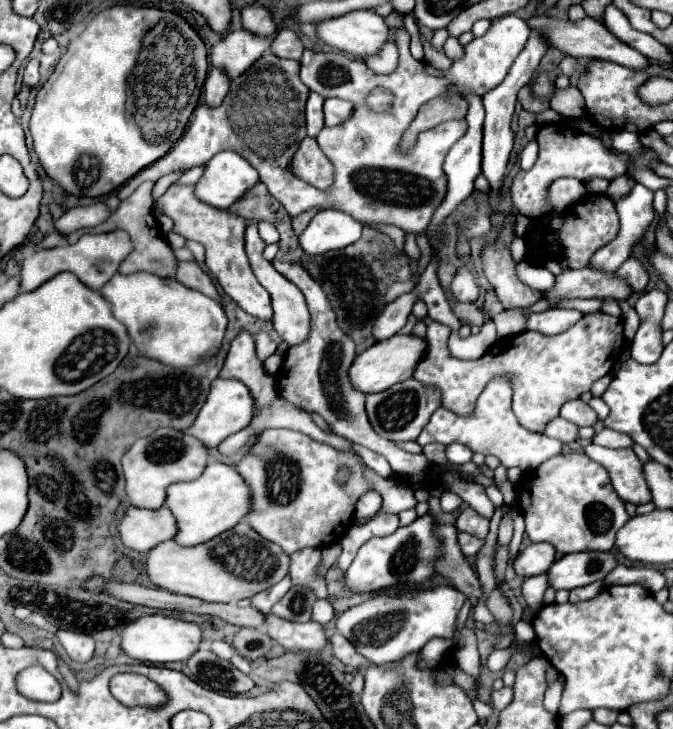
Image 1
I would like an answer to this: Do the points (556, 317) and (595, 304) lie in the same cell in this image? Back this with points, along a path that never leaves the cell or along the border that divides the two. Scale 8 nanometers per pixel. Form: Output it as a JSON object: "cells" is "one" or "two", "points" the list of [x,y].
{"cells":"two","points":[[554,306],[566,309],[577,309],[583,311],[584,315]]}

